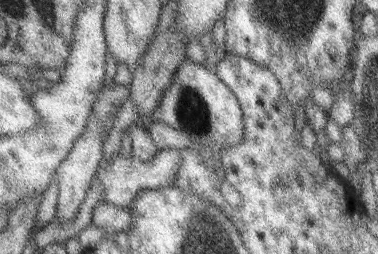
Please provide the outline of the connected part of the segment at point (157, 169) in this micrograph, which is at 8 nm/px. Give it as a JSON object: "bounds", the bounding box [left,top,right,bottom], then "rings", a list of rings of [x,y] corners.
{"bounds":[93,149,180,208],"rings":[[[173,149],[158,151],[153,160],[147,162],[137,160],[134,155],[132,158],[124,157],[121,152],[118,152],[112,158],[102,158],[102,164],[93,180],[103,188],[105,202],[118,208],[131,208],[139,192],[146,189],[163,189],[175,183],[177,178],[175,174],[178,172],[180,162],[180,154]]]}

